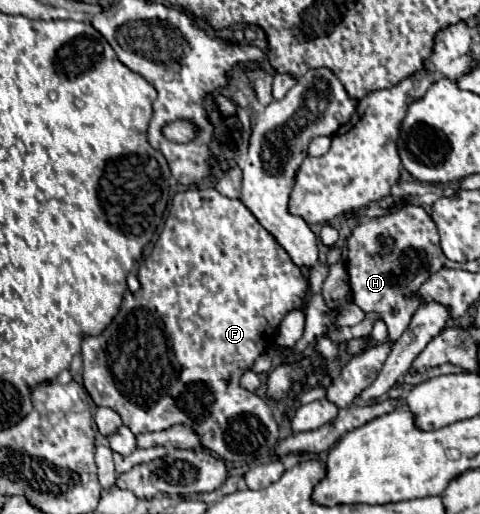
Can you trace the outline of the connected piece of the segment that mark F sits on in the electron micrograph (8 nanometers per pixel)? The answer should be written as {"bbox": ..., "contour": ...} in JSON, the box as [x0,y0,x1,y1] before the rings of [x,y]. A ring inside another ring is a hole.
{"bbox":[81,189,307,461],"contour":[[[199,189],[199,191],[183,191],[177,193],[173,197],[171,203],[171,211],[169,217],[165,221],[165,227],[157,239],[157,243],[153,245],[153,251],[149,257],[143,257],[139,261],[139,271],[137,271],[137,279],[141,283],[141,289],[135,291],[131,295],[131,299],[125,299],[119,313],[115,315],[113,323],[97,337],[85,337],[81,347],[81,357],[83,357],[83,385],[89,391],[91,399],[97,405],[109,407],[113,411],[117,411],[123,419],[123,423],[135,431],[135,435],[139,433],[147,433],[147,431],[163,431],[169,429],[177,423],[183,425],[191,425],[195,427],[195,431],[199,431],[199,435],[203,435],[203,447],[207,447],[209,451],[213,451],[217,457],[221,457],[223,461],[257,461],[261,457],[265,457],[265,453],[269,453],[275,445],[277,445],[277,437],[279,437],[279,427],[273,419],[273,413],[267,405],[265,399],[257,397],[255,393],[247,391],[241,387],[239,379],[245,371],[249,371],[255,363],[255,359],[259,355],[263,355],[271,343],[273,343],[273,335],[281,323],[281,319],[301,307],[301,299],[305,295],[307,283],[299,271],[299,267],[291,261],[291,257],[287,255],[287,251],[277,243],[277,239],[255,219],[255,215],[239,201],[239,199],[229,199],[225,195],[221,195],[215,189]]]}

